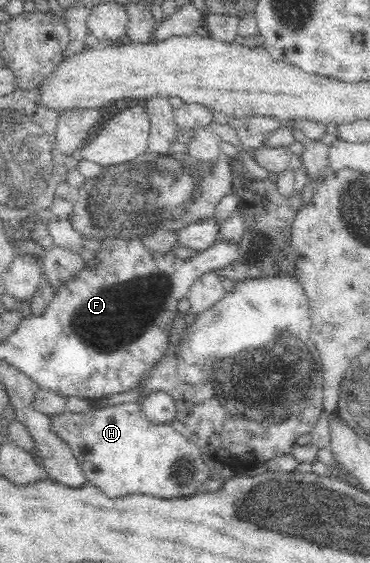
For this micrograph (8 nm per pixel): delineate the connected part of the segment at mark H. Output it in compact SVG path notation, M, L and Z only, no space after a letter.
M123 402L123 404L115 404L109 406L109 408L96 408L87 409L82 412L72 412L70 409L66 409L61 413L54 413L48 416L49 418L49 431L51 435L59 438L63 443L67 444L67 447L71 449L73 456L77 459L79 466L83 469L84 475L90 483L98 486L109 498L119 498L121 494L149 494L155 498L175 498L175 496L189 496L193 493L200 492L202 482L208 478L208 466L204 463L205 455L202 454L195 445L191 445L189 441L179 431L173 428L171 423L164 425L154 425L144 418L139 403L135 402Z

